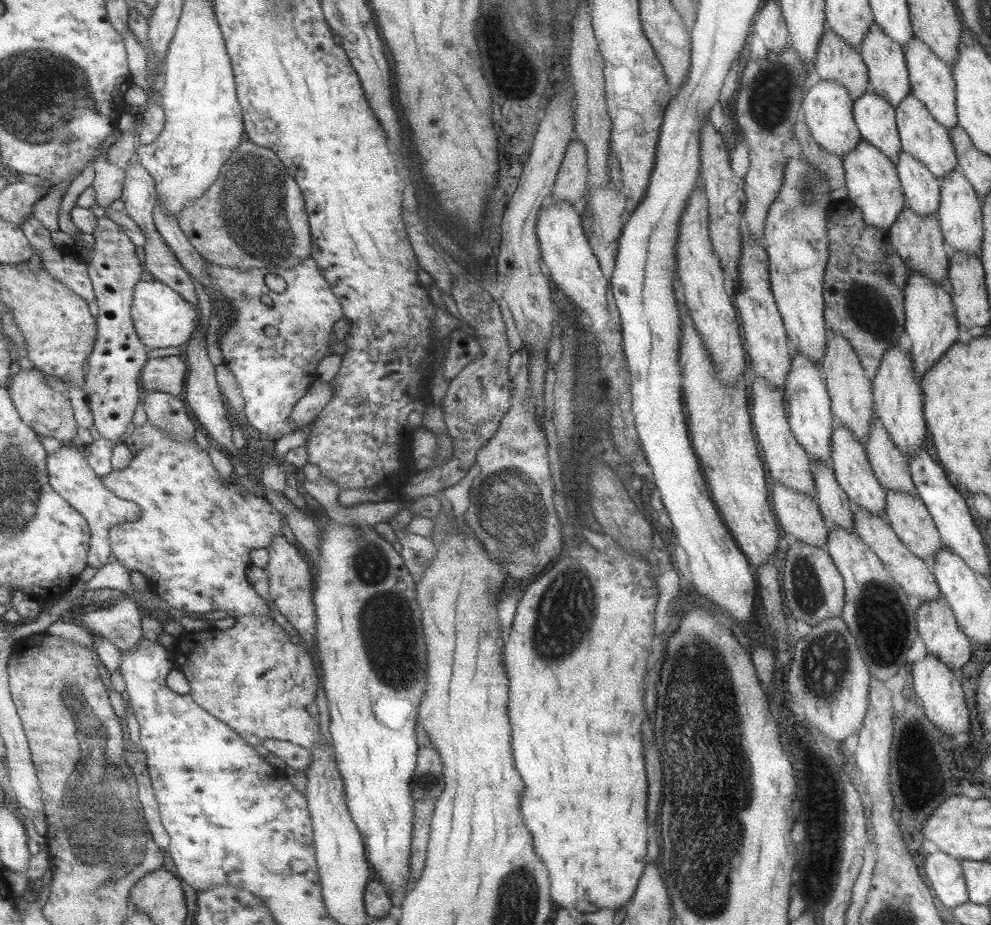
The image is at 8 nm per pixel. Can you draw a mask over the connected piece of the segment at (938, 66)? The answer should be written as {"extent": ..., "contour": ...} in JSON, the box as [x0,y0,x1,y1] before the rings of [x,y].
{"extent":[905,36,959,129],"contour":[[[912,36],[912,40],[905,46],[905,61],[909,72],[911,94],[916,96],[926,108],[928,113],[944,129],[952,129],[959,125],[956,112],[956,84],[952,74],[952,67],[938,56],[922,40]]]}

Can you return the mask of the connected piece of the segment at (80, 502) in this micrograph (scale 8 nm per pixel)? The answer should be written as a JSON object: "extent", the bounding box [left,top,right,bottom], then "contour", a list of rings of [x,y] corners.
{"extent":[49,444,144,568],"contour":[[[66,444],[60,452],[49,456],[49,472],[52,487],[65,500],[71,502],[80,512],[84,513],[93,531],[93,542],[89,560],[92,567],[104,568],[110,564],[110,556],[114,554],[111,531],[118,524],[141,520],[144,516],[142,506],[117,496],[105,486],[104,479],[99,477],[96,470],[88,461],[89,450],[73,444]]]}

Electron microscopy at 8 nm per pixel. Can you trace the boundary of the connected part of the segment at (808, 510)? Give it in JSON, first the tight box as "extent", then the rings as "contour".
{"extent":[772,482,831,548],"contour":[[[775,482],[772,486],[772,502],[778,524],[788,539],[796,538],[812,546],[826,548],[831,529],[824,520],[816,499]]]}

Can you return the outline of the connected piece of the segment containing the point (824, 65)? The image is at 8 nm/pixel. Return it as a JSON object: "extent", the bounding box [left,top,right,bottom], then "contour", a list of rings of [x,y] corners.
{"extent":[814,28,870,100],"contour":[[[824,28],[820,37],[814,62],[819,77],[844,84],[852,100],[858,100],[870,87],[867,66],[859,50],[844,43],[830,28]]]}

